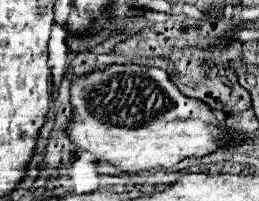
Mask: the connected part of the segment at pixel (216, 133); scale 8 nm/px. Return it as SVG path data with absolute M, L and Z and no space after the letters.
M111 64L81 76L71 82L73 126L65 132L81 150L91 152L101 162L113 164L121 172L141 172L151 168L171 168L189 156L203 156L225 144L225 114L213 112L205 102L181 94L161 68L139 64Z

